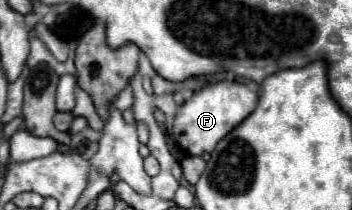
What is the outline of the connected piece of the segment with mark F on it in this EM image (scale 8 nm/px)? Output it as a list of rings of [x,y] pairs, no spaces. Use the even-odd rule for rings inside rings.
[[[222,80],[206,84],[204,88],[194,92],[192,98],[180,104],[174,118],[172,134],[182,150],[192,156],[202,156],[206,152],[212,152],[216,142],[220,142],[220,138],[224,138],[224,134],[228,134],[228,130],[232,130],[236,122],[242,122],[252,112],[252,106],[257,106],[257,102],[258,86],[253,82]]]

